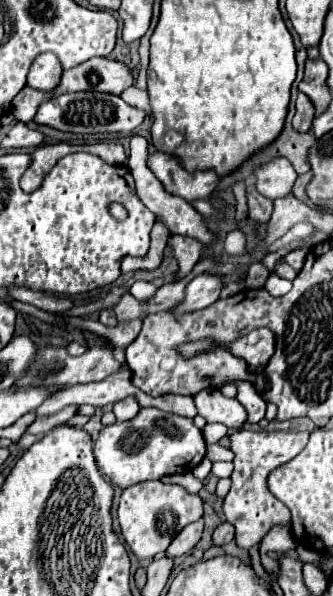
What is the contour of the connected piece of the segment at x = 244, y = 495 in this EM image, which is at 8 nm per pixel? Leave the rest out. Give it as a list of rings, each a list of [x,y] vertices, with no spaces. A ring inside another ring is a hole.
[[[238,430],[228,438],[230,438],[230,450],[234,452],[234,472],[232,472],[232,488],[224,500],[224,514],[226,514],[226,520],[236,528],[236,544],[244,550],[250,550],[254,546],[260,546],[262,538],[274,526],[290,524],[288,508],[270,496],[266,486],[266,476],[270,474],[270,470],[288,462],[290,458],[294,458],[298,452],[304,450],[304,446],[308,444],[310,432],[308,430],[304,432]]]

